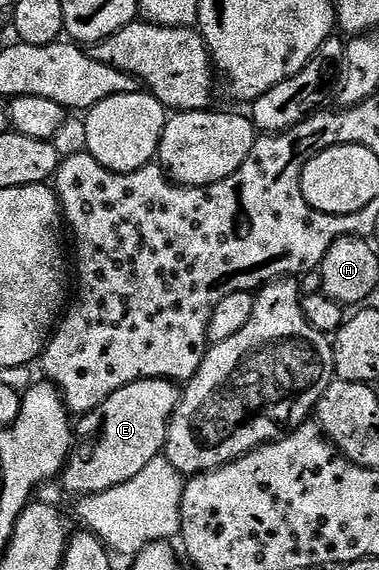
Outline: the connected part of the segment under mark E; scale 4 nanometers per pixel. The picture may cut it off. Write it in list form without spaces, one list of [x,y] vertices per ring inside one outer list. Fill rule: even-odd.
[[[148,378],[119,388],[99,408],[96,415],[101,427],[89,454],[70,453],[63,479],[69,494],[99,494],[137,476],[151,460],[163,454],[169,421],[181,402],[182,387],[168,378]]]

